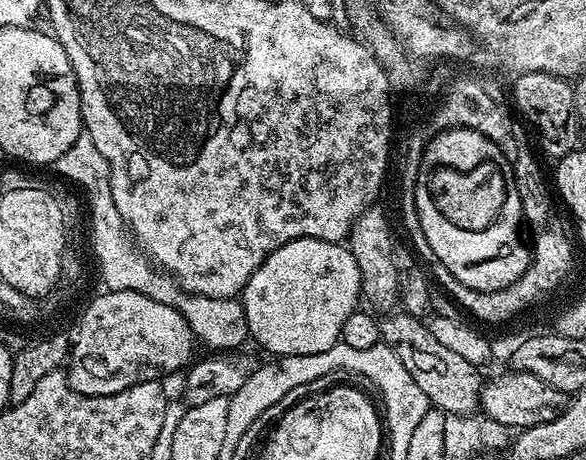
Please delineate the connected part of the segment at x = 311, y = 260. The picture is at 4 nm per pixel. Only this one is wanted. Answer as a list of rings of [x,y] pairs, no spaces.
[[[302,239],[274,251],[252,272],[240,300],[245,311],[248,331],[252,339],[271,356],[290,354],[321,354],[339,342],[343,323],[357,310],[361,294],[361,272],[353,253],[345,244],[326,240]]]

